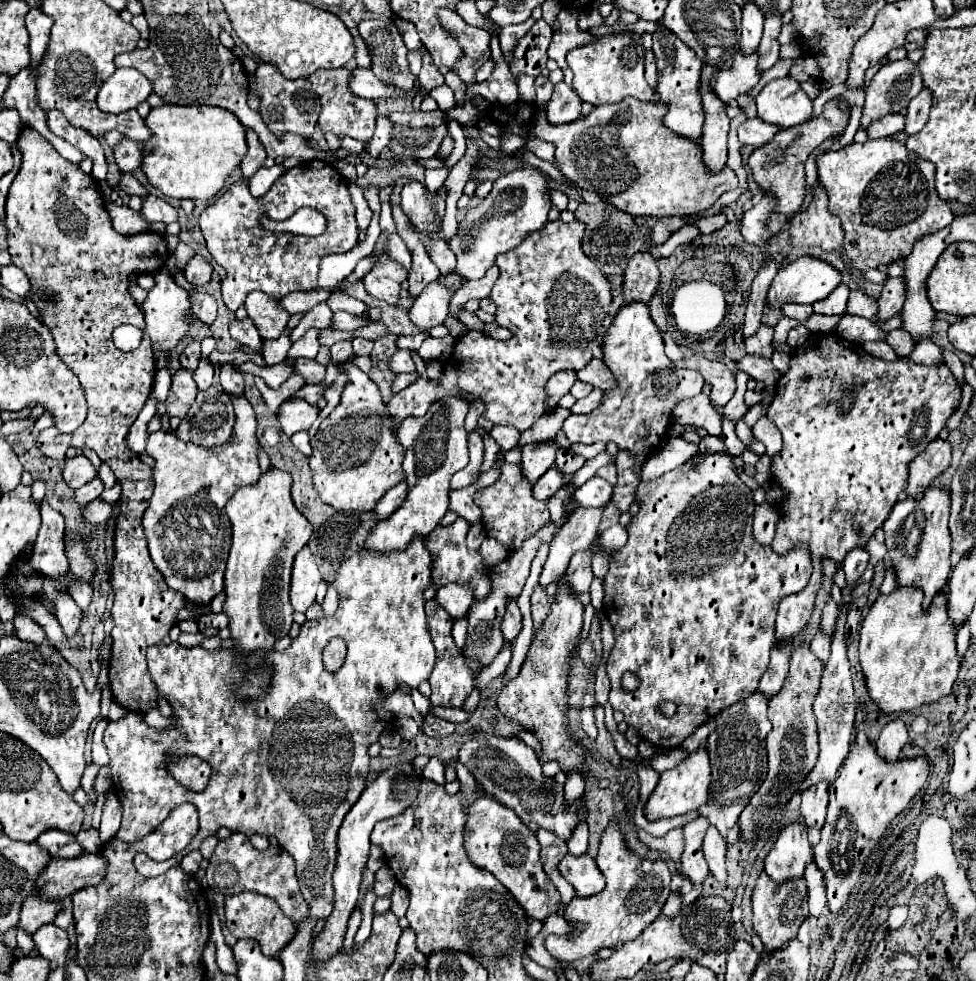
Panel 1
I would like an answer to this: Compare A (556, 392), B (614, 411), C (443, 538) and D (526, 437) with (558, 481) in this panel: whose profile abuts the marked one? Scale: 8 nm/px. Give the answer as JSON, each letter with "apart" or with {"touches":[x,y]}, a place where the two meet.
{"A":"apart","B":"apart","C":"apart","D":"apart"}

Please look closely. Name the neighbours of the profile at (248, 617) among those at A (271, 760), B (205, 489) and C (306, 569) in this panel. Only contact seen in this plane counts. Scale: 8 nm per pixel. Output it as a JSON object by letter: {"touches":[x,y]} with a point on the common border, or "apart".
{"A":{"touches":[252,651]},"B":{"touches":[231,528]},"C":{"touches":[290,578]}}

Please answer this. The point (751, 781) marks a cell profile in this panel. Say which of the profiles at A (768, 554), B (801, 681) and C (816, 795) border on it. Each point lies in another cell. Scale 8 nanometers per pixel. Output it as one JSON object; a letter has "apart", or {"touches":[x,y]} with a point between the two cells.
{"A":{"touches":[735,703]},"B":{"touches":[766,762]},"C":"apart"}

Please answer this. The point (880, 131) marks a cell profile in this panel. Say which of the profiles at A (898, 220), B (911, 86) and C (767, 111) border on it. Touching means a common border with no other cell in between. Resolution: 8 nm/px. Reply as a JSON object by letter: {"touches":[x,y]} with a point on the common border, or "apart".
{"A":{"touches":[881,138]},"B":{"touches":[880,117]},"C":"apart"}

